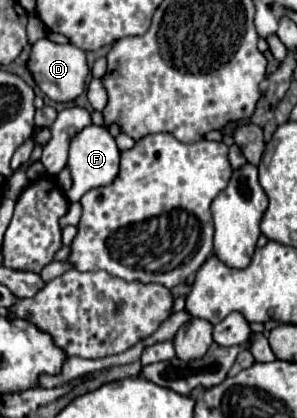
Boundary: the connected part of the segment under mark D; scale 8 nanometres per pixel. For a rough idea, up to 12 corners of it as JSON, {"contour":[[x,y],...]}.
{"contour":[[50,39],[32,45],[28,71],[56,103],[82,95],[86,53]]}

